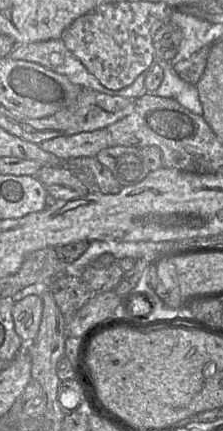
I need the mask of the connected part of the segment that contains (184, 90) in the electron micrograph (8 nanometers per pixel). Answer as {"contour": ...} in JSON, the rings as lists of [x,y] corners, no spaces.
{"contour":[[[155,61],[155,62],[160,62],[163,72],[164,72],[164,77],[159,88],[155,92],[153,92],[153,94],[159,97],[166,97],[166,98],[174,99],[183,107],[191,111],[192,113],[197,114],[197,115],[203,115],[203,108],[199,99],[199,93],[198,93],[196,85],[192,85],[184,81],[183,79],[181,79],[177,75],[177,73],[173,70],[171,63],[165,62],[165,61]]]}

